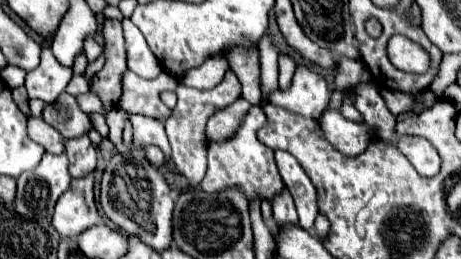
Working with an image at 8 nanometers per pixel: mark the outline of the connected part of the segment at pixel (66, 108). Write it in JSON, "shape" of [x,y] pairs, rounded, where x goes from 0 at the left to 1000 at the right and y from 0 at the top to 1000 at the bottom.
{"shape":[[[132,359],[124,390],[98,405],[89,444],[111,490],[119,490],[141,537],[176,529],[197,498],[197,467],[189,436],[180,436],[158,367]]]}

